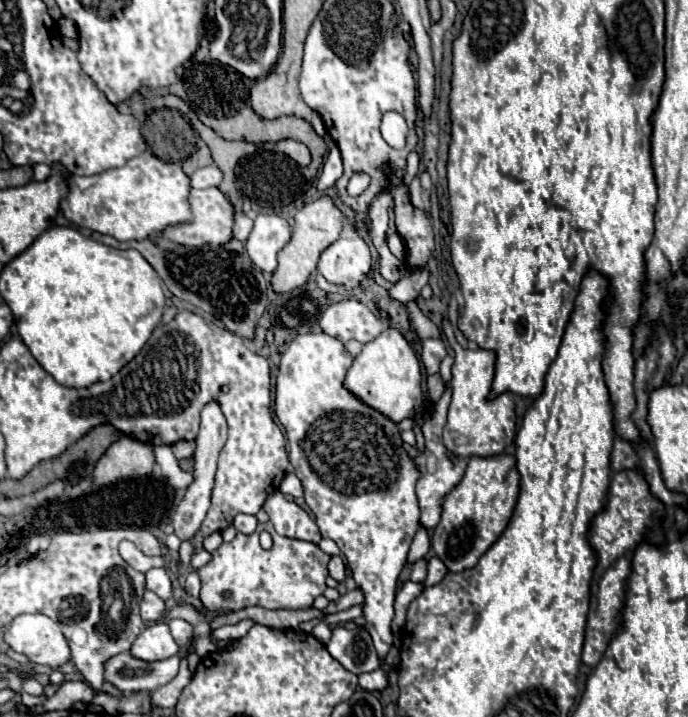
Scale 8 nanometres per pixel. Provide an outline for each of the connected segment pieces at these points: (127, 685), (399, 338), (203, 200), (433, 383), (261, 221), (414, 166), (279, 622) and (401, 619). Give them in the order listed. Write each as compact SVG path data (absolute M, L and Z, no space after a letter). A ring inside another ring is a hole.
M121 652L105 662L105 682L121 690L123 694L153 692L175 678L179 670L179 656L171 656L161 662L143 662L129 652Z
M387 328L379 338L363 346L361 354L355 356L353 366L349 368L343 384L363 404L371 406L383 416L389 416L389 420L393 420L395 424L405 418L411 418L423 404L419 360L409 342L403 338L403 334L395 328Z
M205 188L205 190L191 190L189 194L189 204L193 212L193 224L179 224L173 228L167 228L163 232L165 238L181 244L181 246L195 246L201 248L206 244L211 248L223 246L233 238L233 206L229 200L223 196L219 188Z
M431 374L431 376L427 376L427 392L429 392L429 402L431 402L433 406L435 406L437 400L443 396L445 388L447 388L447 384L443 382L441 374Z
M259 214L255 218L253 232L245 244L245 250L249 258L265 272L277 270L277 252L285 248L285 242L289 242L291 226L281 216L269 216Z
M411 152L409 156L407 156L407 166L405 166L405 176L403 176L403 184L405 186L409 186L411 184L411 180L417 176L417 172L419 172L419 154L417 152Z
M251 606L251 608L243 608L237 612L227 612L227 614L219 614L211 620L211 628L219 628L223 624L235 624L239 620L251 618L257 624L265 624L269 628L299 628L301 622L309 622L313 618L323 616L317 608L305 608L305 610L267 610L267 608L259 608L259 606Z
M405 582L399 590L397 590L397 596L394 601L394 617L391 623L393 632L401 632L405 626L405 612L409 608L409 604L421 594L423 590L423 584L417 584L417 582Z

